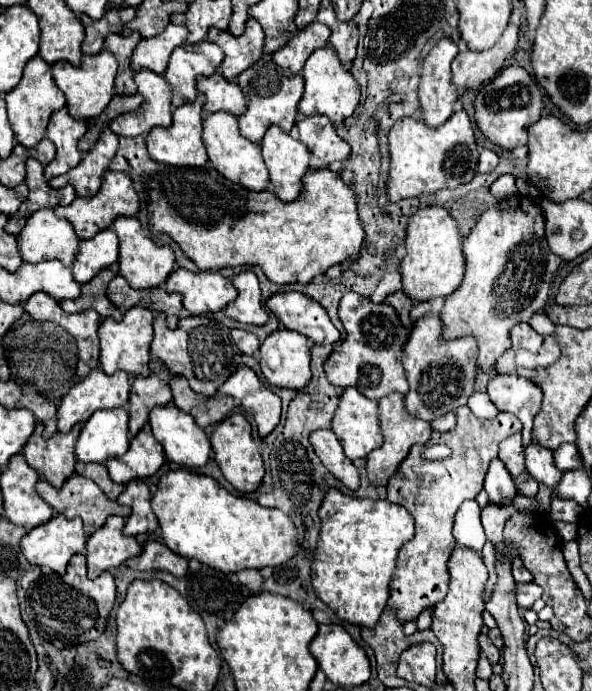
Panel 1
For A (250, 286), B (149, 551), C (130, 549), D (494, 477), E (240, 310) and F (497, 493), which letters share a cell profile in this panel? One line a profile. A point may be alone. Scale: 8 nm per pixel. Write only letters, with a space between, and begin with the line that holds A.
A E
B
C
D F

